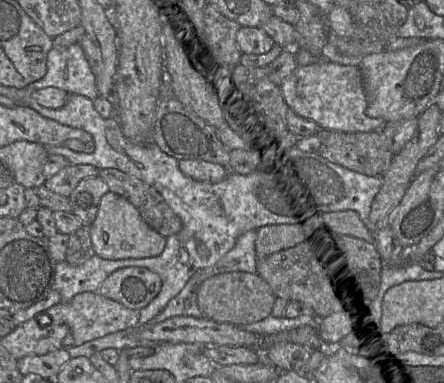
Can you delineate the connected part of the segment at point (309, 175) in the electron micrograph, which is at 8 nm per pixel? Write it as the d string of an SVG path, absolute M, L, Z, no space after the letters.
M79 42L68 47L53 47L47 55L45 76L19 89L33 92L45 87L65 90L70 94L67 102L59 108L47 108L38 104L29 93L21 105L61 124L87 131L95 144L91 153L73 151L65 146L45 146L48 155L62 155L70 164L89 164L98 169L114 168L132 175L155 188L182 221L181 230L166 237L163 252L155 257L110 260L95 254L78 266L57 262L54 285L62 303L70 301L79 293L98 292L102 282L118 269L144 267L157 273L162 280L159 294L138 311L138 325L146 325L180 293L196 270L216 264L230 251L237 239L249 230L351 210L358 214L373 234L369 215L373 199L382 186L380 177L370 177L336 165L320 155L296 151L275 163L261 163L251 173L231 171L222 181L210 183L185 175L179 168L179 160L164 153L155 144L139 145L131 142L122 132L116 117L104 118L95 109L93 99L100 95L96 75Z

